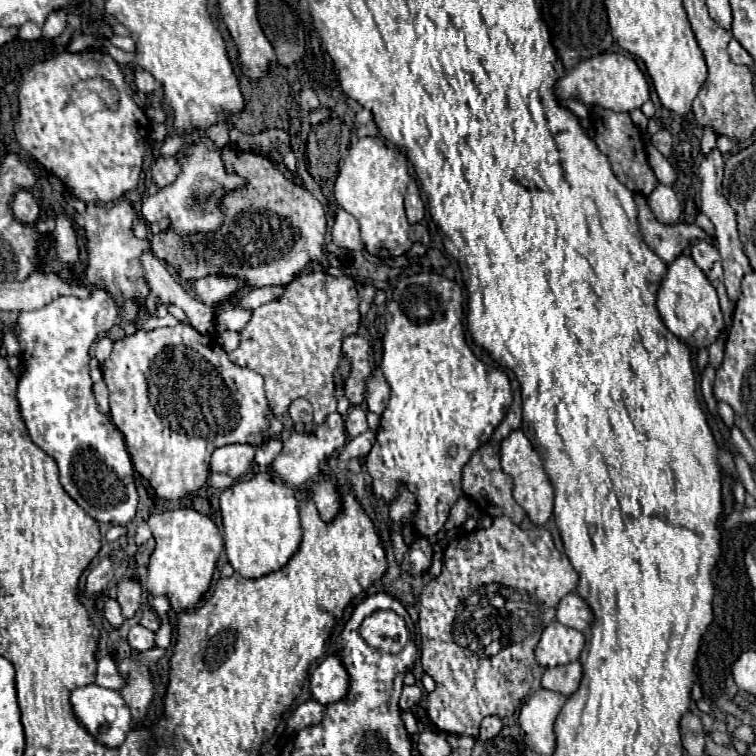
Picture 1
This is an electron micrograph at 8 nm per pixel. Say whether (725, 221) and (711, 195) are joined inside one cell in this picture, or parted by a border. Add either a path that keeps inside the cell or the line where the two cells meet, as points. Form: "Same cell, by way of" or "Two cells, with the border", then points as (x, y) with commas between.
Same cell, by way of (720, 208)

